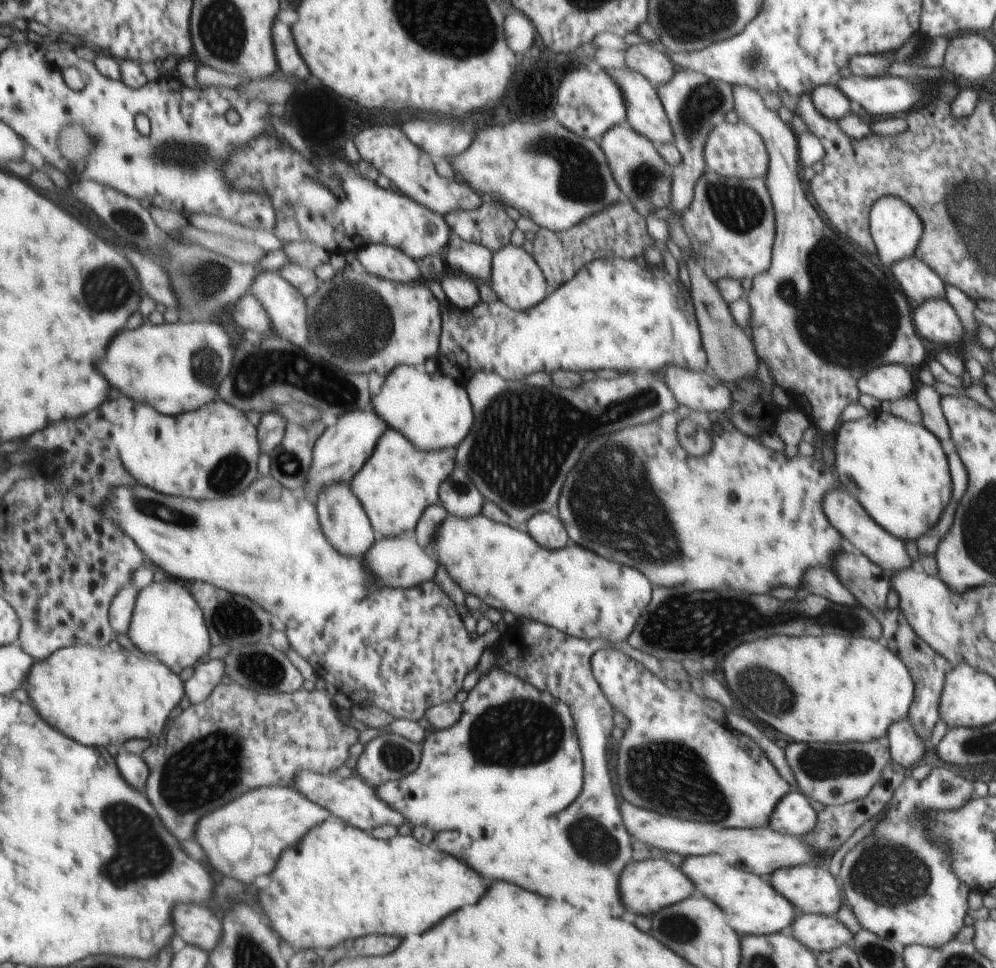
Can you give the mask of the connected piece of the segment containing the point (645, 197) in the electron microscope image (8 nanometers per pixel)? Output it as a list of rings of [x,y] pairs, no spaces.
[[[624,122],[607,130],[601,136],[599,145],[621,194],[628,198],[640,216],[646,218],[654,210],[671,208],[673,168],[666,164],[650,139],[634,132],[628,122]]]

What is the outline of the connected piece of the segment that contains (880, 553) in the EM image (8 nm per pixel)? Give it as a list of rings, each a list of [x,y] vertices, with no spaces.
[[[842,486],[834,488],[832,492],[828,492],[824,496],[824,502],[826,502],[826,516],[828,520],[834,524],[834,528],[838,532],[842,532],[842,536],[852,544],[856,546],[862,554],[866,554],[876,566],[880,566],[882,570],[886,572],[896,572],[900,568],[908,568],[910,566],[910,558],[906,553],[905,542],[902,544],[902,540],[898,540],[895,536],[892,536],[889,532],[886,532],[877,522],[874,522],[866,510],[858,504],[858,500],[854,500]]]

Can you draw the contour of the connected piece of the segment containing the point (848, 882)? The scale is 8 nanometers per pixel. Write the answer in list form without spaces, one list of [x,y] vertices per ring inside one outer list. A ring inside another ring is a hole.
[[[942,766],[933,768],[923,780],[915,780],[908,773],[894,792],[886,808],[886,816],[874,824],[872,834],[858,842],[850,852],[846,852],[837,882],[840,883],[846,903],[850,905],[862,929],[877,934],[880,938],[900,943],[903,947],[915,944],[939,947],[955,938],[964,926],[964,918],[968,912],[967,898],[971,888],[951,869],[949,852],[929,839],[924,814],[945,813],[962,808],[976,794],[972,783]],[[942,782],[950,784],[949,790],[942,789]]]

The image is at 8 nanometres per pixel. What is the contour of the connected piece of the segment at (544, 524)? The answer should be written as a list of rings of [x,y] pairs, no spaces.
[[[540,512],[536,516],[531,516],[524,525],[524,529],[544,548],[558,548],[568,544],[568,536],[562,522],[552,514]]]

